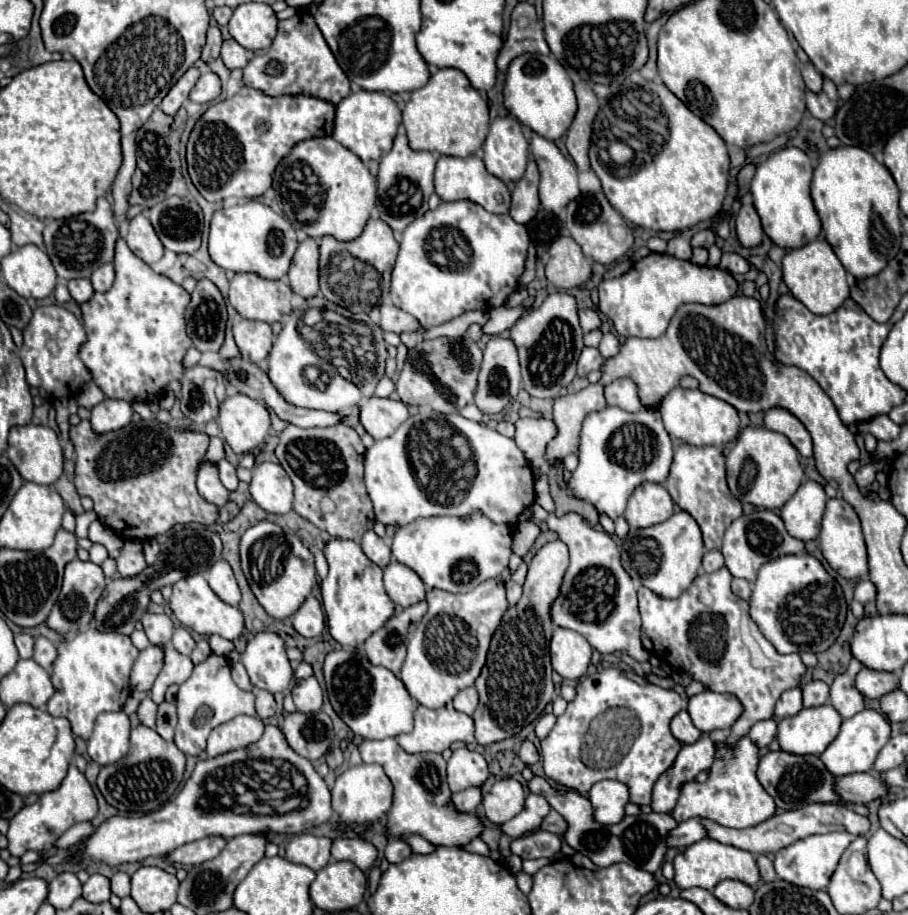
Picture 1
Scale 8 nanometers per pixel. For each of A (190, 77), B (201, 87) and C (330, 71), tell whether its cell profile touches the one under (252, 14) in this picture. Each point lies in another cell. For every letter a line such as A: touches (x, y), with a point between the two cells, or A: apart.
A: apart
B: apart
C: touches (272, 41)

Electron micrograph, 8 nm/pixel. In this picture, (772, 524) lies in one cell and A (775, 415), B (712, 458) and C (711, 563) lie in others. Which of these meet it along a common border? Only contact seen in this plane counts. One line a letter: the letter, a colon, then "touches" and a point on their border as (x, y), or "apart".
A: apart
B: touches (727, 528)
C: touches (722, 556)

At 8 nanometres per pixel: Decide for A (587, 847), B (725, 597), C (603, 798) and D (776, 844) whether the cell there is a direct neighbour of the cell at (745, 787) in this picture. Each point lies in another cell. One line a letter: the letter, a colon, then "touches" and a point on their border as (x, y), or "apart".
A: touches (674, 818)
B: touches (736, 743)
C: apart
D: touches (738, 828)

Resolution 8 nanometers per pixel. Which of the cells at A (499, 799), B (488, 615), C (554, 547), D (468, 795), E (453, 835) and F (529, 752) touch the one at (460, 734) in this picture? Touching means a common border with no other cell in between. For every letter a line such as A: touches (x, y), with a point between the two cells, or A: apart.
A: apart
B: touches (432, 708)
C: touches (473, 729)
D: apart
E: touches (414, 753)
F: apart

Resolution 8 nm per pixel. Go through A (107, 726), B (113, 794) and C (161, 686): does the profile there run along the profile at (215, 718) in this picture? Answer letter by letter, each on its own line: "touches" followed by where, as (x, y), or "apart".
A: apart
B: touches (179, 748)
C: touches (189, 676)

